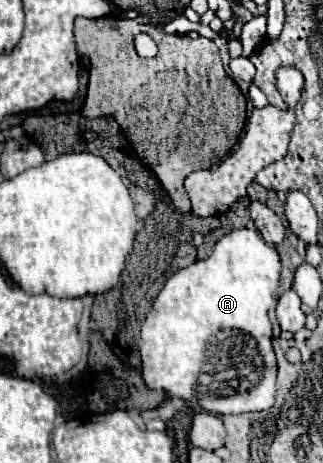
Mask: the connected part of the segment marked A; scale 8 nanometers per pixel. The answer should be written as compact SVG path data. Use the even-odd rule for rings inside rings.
M235 229L227 235L223 235L207 259L195 261L193 265L171 275L167 279L165 287L161 289L159 297L155 299L149 315L145 317L145 321L141 325L141 333L139 333L139 351L141 351L141 359L143 359L143 379L145 379L147 387L165 391L171 397L181 397L183 401L199 405L203 411L209 411L215 415L241 415L241 413L257 411L259 407L273 405L275 381L277 381L277 363L275 363L275 353L273 353L273 345L271 345L273 335L271 335L271 323L269 323L267 311L277 301L275 293L279 289L279 275L281 275L281 257L279 257L277 249L273 245L267 245L263 241L261 233L253 231L253 229Z

